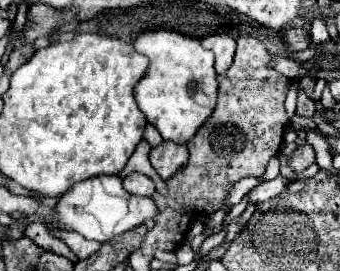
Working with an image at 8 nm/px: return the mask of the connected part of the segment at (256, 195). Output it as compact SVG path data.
M279 175L273 181L265 181L265 183L257 185L257 187L253 187L245 197L247 197L249 203L263 203L263 201L267 201L271 197L277 197L285 187L287 187L287 179L283 175Z

